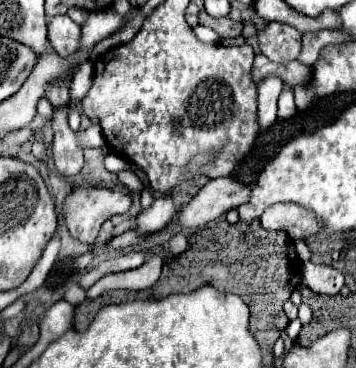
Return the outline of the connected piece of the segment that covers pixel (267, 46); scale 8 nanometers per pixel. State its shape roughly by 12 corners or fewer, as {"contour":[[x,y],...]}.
{"contour":[[286,23],[258,33],[262,53],[274,63],[298,59],[302,33]]}

